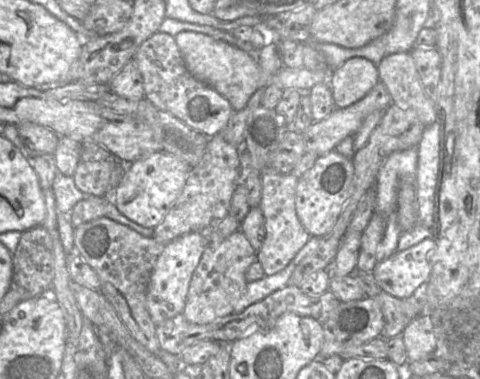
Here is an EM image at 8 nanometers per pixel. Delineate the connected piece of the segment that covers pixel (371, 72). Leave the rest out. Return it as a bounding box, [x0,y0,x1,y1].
[328,57,379,108]

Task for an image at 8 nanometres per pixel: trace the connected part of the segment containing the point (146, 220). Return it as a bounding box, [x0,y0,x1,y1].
[116,152,191,229]

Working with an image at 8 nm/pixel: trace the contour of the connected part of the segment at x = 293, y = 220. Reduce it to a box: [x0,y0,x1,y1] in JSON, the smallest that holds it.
[257,174,311,276]

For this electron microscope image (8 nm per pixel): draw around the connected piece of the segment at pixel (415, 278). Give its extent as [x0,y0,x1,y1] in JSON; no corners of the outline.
[373,238,435,299]

